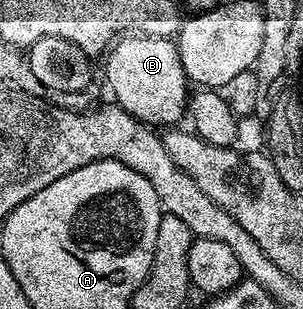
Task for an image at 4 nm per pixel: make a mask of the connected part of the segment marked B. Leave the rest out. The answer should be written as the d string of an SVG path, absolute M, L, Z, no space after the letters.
M128 33L111 44L107 55L108 60L104 63L104 71L108 74L108 87L116 98L113 100L126 113L130 113L141 123L147 123L156 129L171 128L179 124L176 122L180 118L185 118L190 98L190 80L180 60L179 46L171 38L160 39L156 35Z

